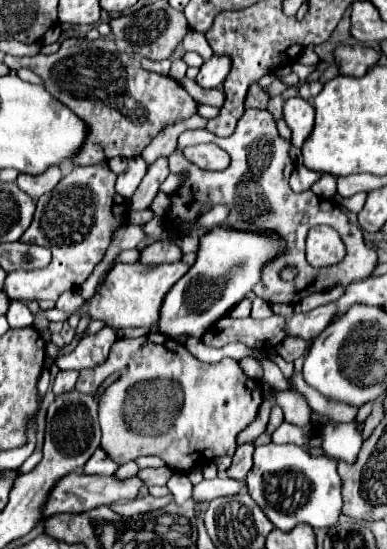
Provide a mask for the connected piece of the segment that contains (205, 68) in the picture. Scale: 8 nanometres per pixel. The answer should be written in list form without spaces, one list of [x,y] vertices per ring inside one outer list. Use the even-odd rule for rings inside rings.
[[[213,56],[211,60],[203,62],[203,66],[201,66],[195,82],[201,88],[217,88],[227,78],[229,68],[231,68],[231,60],[227,56]]]

